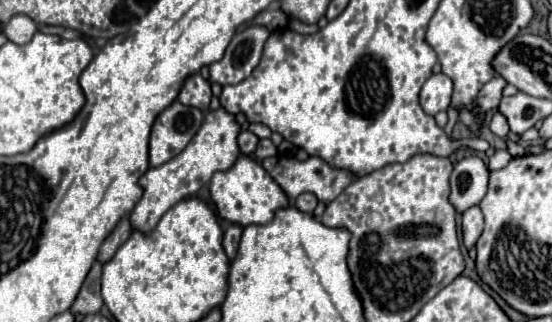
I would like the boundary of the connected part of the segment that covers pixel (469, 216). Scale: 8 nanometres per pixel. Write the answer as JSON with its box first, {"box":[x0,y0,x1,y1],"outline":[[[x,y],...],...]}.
{"box":[463,206,483,250],"outline":[[[479,206],[469,208],[463,212],[463,244],[467,250],[471,250],[477,244],[477,238],[481,236],[483,230],[483,214]]]}

